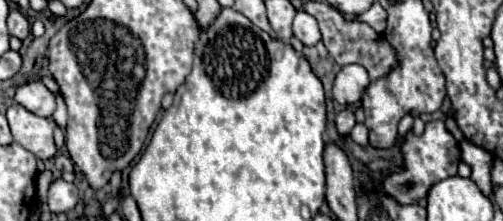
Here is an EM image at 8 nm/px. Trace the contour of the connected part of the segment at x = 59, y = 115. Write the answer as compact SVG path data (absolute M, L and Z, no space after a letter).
M54 93L54 97L56 97L56 111L54 111L52 119L58 123L58 127L64 129L64 125L66 125L66 105L64 105L64 99L60 97L60 93Z

